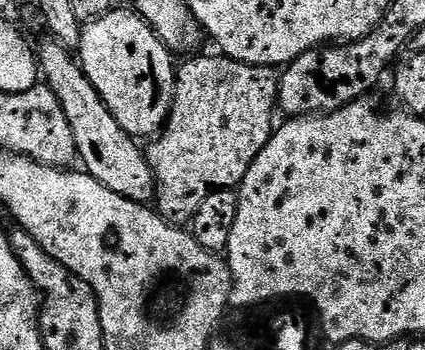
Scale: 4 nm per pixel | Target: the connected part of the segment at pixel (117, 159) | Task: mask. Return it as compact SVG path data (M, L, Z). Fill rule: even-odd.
M49 38L46 41L46 44L39 48L39 72L44 83L59 98L59 102L63 106L63 114L67 114L67 122L71 122L71 134L75 134L77 155L80 163L85 163L82 164L84 171L90 172L99 182L103 182L103 186L114 190L121 197L127 197L128 200L137 203L150 203L156 195L156 182L142 145L137 145L140 143L130 136L127 130L123 130L123 126L119 126L115 114L111 114L111 110L95 90L95 86L91 86L87 74L81 69L78 57L60 40Z

